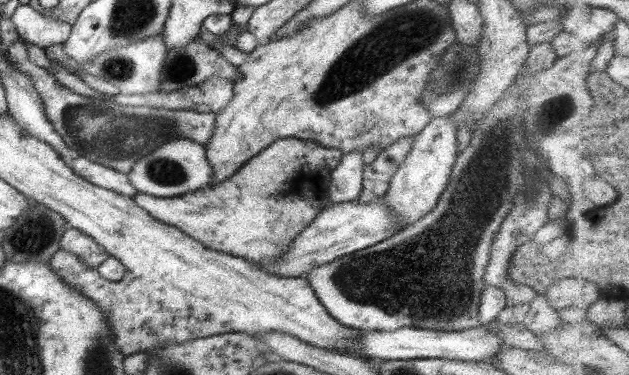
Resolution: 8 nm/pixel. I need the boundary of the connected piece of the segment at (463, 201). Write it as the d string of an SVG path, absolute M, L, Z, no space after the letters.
M550 42L530 46L522 71L504 97L482 117L469 145L456 155L449 183L429 213L370 249L318 265L301 275L339 325L373 331L400 327L461 331L479 325L479 294L485 287L482 275L489 248L510 208L511 196L522 184L522 75L547 69L556 59Z

